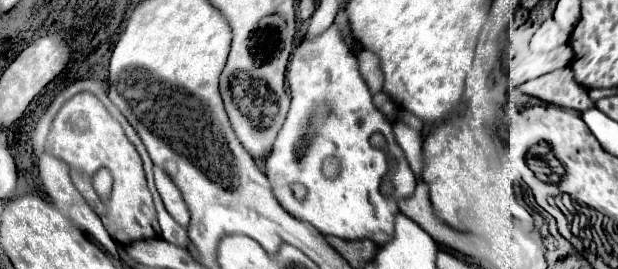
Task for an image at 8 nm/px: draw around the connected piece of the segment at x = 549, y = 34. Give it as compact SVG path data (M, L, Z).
M554 18L544 20L544 24L538 28L538 32L530 40L532 52L550 52L552 48L566 42L566 34L560 30L560 26L554 22Z

